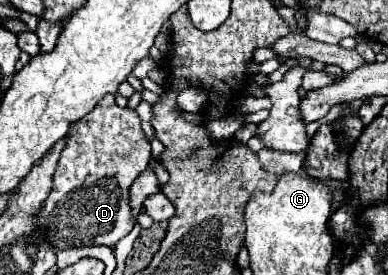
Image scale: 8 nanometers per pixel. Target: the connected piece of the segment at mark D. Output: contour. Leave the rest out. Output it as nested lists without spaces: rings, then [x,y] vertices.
[[[107,94],[107,98],[103,98],[95,106],[95,110],[91,110],[91,114],[75,122],[75,126],[71,126],[67,134],[65,148],[61,150],[49,198],[43,202],[43,208],[35,214],[35,222],[43,230],[55,252],[95,244],[115,246],[123,236],[127,236],[135,226],[129,206],[129,188],[133,180],[149,166],[149,162],[151,162],[151,144],[143,134],[139,114],[129,108],[119,108],[113,94]]]

